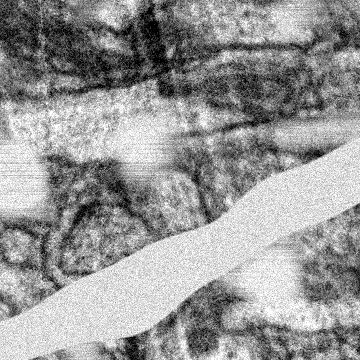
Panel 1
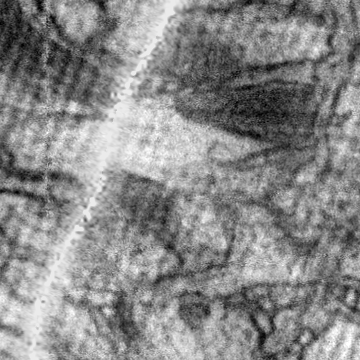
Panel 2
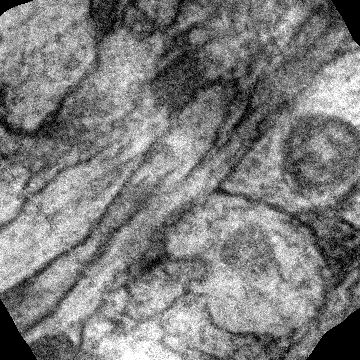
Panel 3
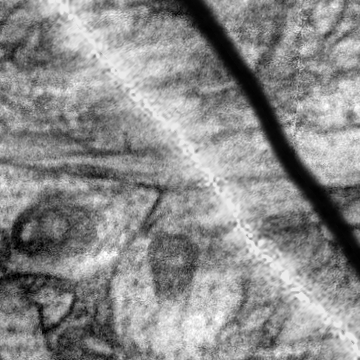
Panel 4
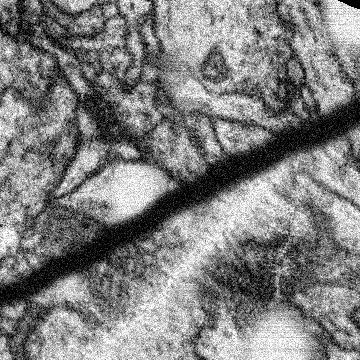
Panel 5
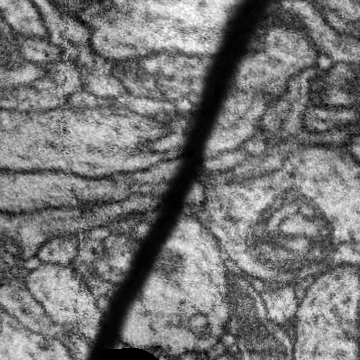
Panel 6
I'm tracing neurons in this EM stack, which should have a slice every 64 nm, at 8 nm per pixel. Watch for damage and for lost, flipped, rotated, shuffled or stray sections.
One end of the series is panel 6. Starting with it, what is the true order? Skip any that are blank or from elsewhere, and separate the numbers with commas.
6, 3, 4, 1, 2, 5

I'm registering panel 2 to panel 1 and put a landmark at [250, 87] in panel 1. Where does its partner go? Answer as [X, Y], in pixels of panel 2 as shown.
[270, 111]

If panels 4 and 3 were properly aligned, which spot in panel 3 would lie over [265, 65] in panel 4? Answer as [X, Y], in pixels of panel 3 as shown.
[19, 132]

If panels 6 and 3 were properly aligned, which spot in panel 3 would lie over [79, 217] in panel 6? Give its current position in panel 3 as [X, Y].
[93, 281]

